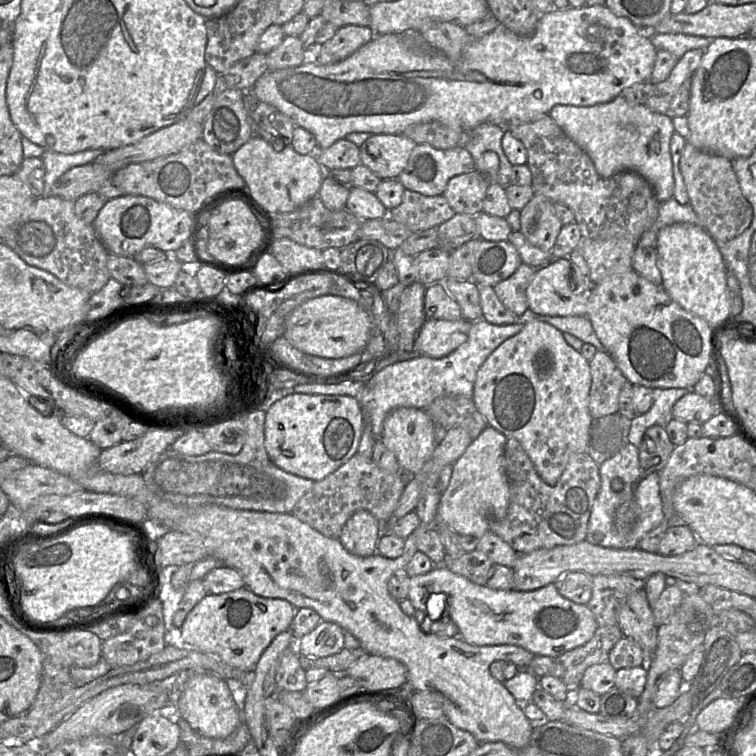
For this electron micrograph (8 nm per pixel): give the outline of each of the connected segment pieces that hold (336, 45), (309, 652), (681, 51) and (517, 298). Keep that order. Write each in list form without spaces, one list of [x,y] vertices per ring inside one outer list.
[[[346,25],[339,28],[330,40],[318,47],[338,59],[345,59],[370,42],[375,35],[371,27]]]
[[[321,621],[312,632],[300,638],[293,647],[300,656],[318,658],[332,656],[345,648],[344,631],[335,623]]]
[[[645,32],[649,33],[650,40],[657,50],[666,50],[679,59],[689,50],[706,49],[715,39],[687,34]]]
[[[522,263],[510,277],[493,286],[501,303],[519,317],[528,311],[526,289],[537,269]]]

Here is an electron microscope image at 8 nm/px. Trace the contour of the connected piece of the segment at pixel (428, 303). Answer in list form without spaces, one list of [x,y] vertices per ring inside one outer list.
[[[444,283],[426,286],[424,312],[427,319],[458,320],[462,318],[459,304],[448,293]]]

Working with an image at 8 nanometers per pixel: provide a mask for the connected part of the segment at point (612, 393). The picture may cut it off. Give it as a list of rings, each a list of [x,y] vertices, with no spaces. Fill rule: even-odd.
[[[597,350],[589,366],[589,412],[592,418],[597,420],[619,412],[619,394],[626,378],[606,351]]]

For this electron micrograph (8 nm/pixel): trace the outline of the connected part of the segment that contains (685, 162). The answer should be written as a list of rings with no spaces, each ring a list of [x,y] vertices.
[[[686,142],[681,159],[689,203],[715,242],[727,242],[742,234],[752,223],[753,208],[744,197],[730,159],[700,150]]]

